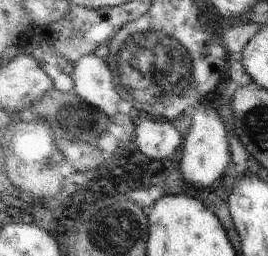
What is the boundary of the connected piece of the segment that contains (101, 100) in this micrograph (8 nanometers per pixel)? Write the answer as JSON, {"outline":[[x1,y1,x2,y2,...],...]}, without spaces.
{"outline":[[94,53,83,55,75,65,72,80,75,95,113,119,111,115,117,111,124,94,115,83,105,58,97,57]]}

